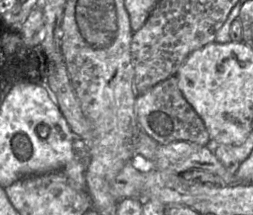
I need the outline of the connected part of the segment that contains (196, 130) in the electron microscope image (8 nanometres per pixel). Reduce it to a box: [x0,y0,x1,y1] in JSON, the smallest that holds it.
[135,75,210,146]

